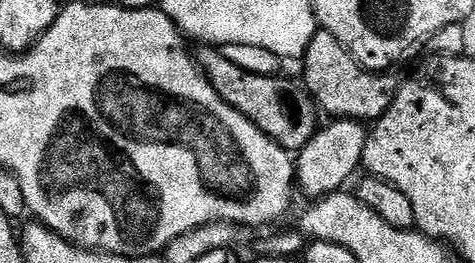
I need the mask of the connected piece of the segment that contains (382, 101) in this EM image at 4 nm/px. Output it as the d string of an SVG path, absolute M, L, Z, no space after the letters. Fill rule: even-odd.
M319 30L311 38L311 46L307 46L303 57L305 64L305 80L303 87L310 96L313 103L317 105L322 113L325 112L329 118L338 120L355 120L358 122L376 122L391 106L397 88L390 75L379 72L368 72L362 64L353 59L352 54L335 38L335 34Z

